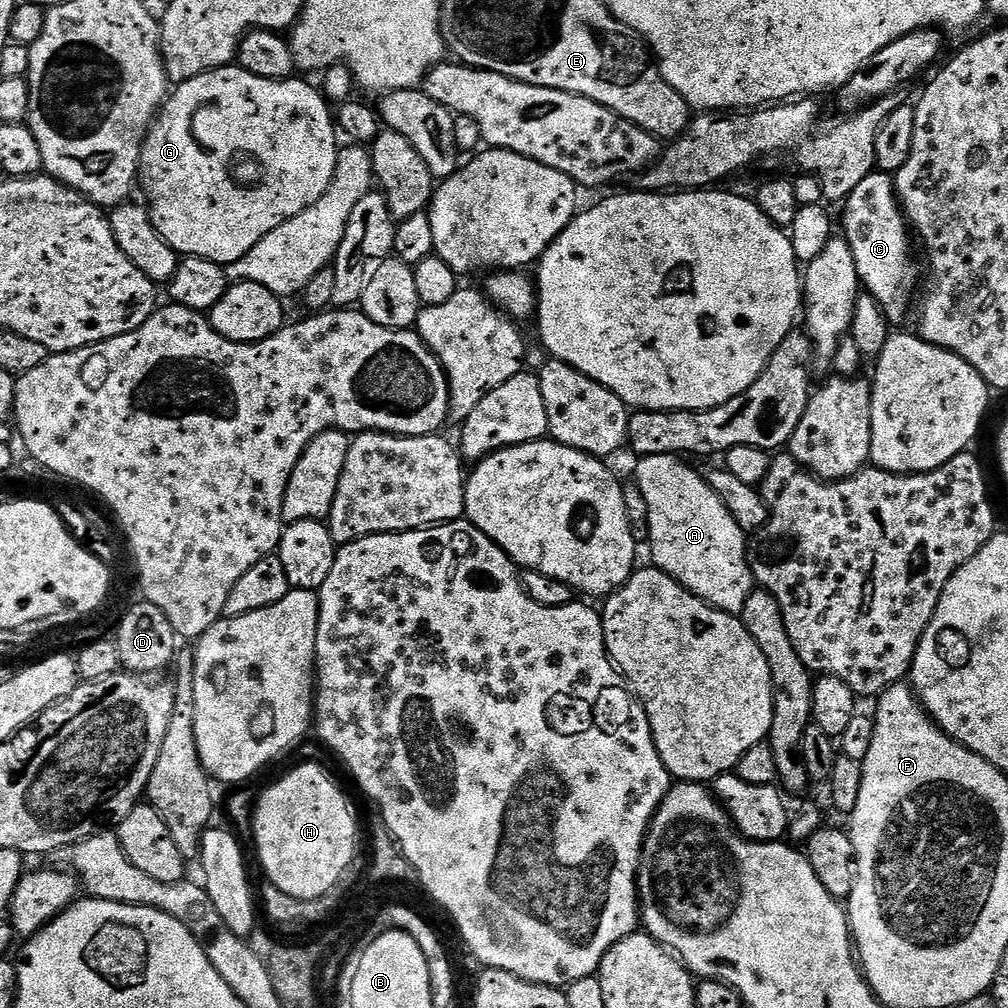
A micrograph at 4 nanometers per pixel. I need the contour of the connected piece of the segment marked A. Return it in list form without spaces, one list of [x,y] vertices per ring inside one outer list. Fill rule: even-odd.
[[[641,456],[635,461],[634,482],[642,490],[648,507],[648,527],[652,540],[652,560],[655,567],[679,578],[680,585],[690,590],[699,600],[712,607],[743,613],[748,595],[754,590],[751,575],[716,576],[720,568],[720,556],[740,556],[744,552],[746,533],[726,510],[722,498],[714,494],[707,479],[700,476],[679,457]]]

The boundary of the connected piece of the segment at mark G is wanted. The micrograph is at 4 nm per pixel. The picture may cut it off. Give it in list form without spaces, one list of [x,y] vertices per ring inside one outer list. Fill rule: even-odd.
[[[229,66],[215,68],[212,72],[203,72],[198,78],[190,78],[171,89],[170,95],[165,99],[144,138],[144,148],[140,152],[138,184],[139,187],[144,187],[143,199],[152,213],[152,221],[158,234],[162,234],[164,241],[181,257],[197,256],[225,266],[238,262],[238,258],[242,258],[254,246],[258,246],[258,242],[262,242],[262,238],[266,238],[270,230],[278,230],[282,222],[302,214],[307,208],[314,206],[318,198],[322,198],[322,194],[326,194],[330,182],[336,177],[336,163],[341,153],[341,149],[336,148],[338,124],[334,119],[333,109],[332,112],[328,109],[330,104],[323,91],[319,87],[311,88],[304,80],[296,79],[258,78],[245,68]]]

